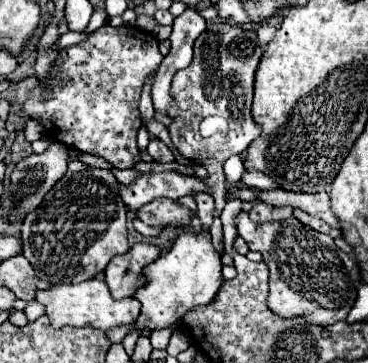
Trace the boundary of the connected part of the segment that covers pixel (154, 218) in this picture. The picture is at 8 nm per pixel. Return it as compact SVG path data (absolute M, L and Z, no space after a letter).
M157 198L145 206L141 206L141 210L137 212L137 216L145 222L145 224L163 224L163 226L187 226L191 222L191 210L185 206L179 206L173 200L167 198Z

